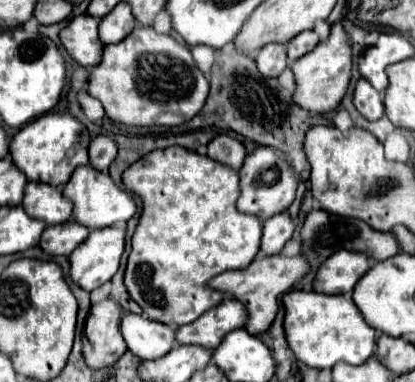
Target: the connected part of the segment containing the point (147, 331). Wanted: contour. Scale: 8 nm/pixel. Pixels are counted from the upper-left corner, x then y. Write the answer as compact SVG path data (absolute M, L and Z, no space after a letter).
M125 313L121 319L121 333L127 349L143 361L155 361L169 353L175 345L175 329L165 323L151 321L143 315Z

